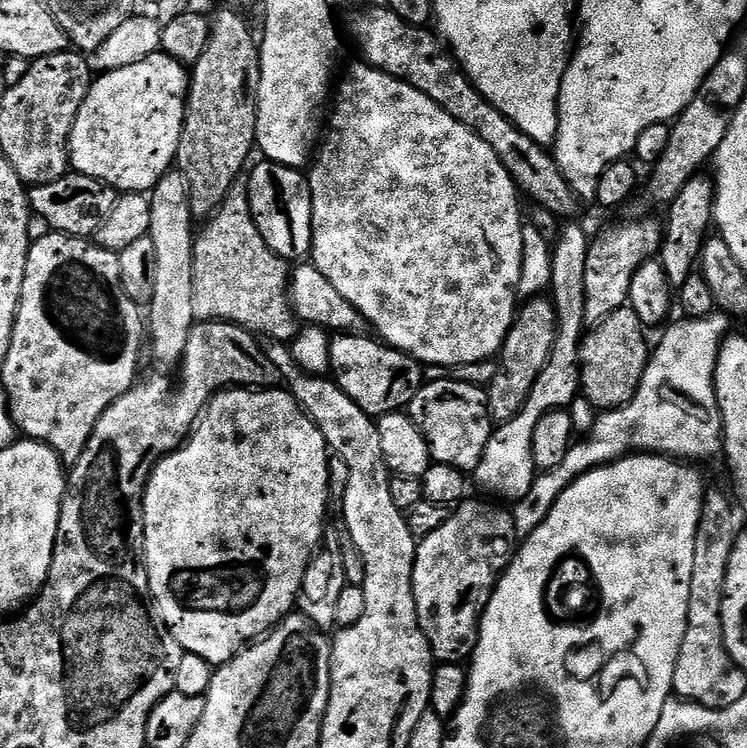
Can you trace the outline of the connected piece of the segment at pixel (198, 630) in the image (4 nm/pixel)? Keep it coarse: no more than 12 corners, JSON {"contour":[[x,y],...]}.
{"contour":[[216,393],[144,485],[157,617],[214,666],[296,608],[322,430]]}

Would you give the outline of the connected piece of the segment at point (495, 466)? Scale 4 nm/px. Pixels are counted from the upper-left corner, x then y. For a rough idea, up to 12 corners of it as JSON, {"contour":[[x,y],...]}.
{"contour":[[580,224],[550,248],[556,341],[514,418],[497,423],[474,484],[500,502],[536,481],[534,430],[581,395],[586,254]]}

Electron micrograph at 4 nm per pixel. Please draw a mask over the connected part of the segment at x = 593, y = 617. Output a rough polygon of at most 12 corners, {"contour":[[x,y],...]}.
{"contour":[[580,548],[560,552],[540,588],[552,628],[592,628],[604,584]]}

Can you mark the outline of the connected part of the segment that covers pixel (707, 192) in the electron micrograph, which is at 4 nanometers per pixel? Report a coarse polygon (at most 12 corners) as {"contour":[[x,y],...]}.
{"contour":[[711,175],[692,176],[666,208],[658,259],[678,290],[714,224]]}

